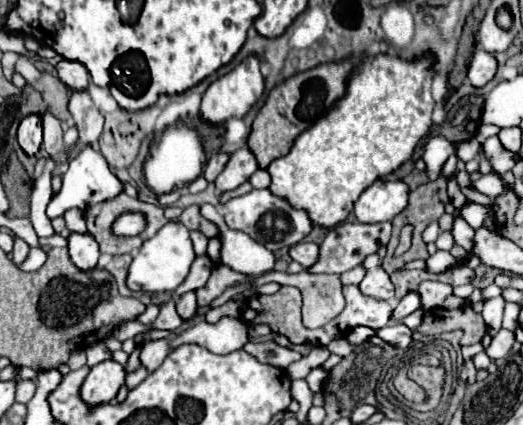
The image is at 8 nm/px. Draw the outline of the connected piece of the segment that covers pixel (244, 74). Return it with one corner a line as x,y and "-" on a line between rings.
252,54
247,56
239,66
235,66
231,72
217,78
207,88
203,102
201,102
201,116
203,116
203,120
207,120
211,124
223,124
231,116
243,118
249,112
249,108
263,96
263,90
265,90
265,80
261,74
261,60

